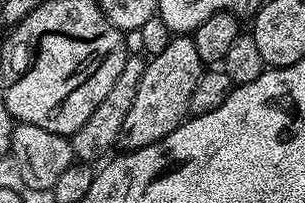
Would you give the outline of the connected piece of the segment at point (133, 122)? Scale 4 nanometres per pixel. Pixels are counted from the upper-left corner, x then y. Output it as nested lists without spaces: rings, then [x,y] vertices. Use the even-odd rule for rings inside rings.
[[[174,36],[164,52],[151,57],[146,71],[138,74],[136,96],[132,100],[132,108],[128,108],[128,116],[124,119],[124,128],[120,146],[123,151],[139,150],[172,132],[182,125],[190,114],[192,92],[204,72],[204,64],[200,60],[200,52],[196,52],[193,37]]]

